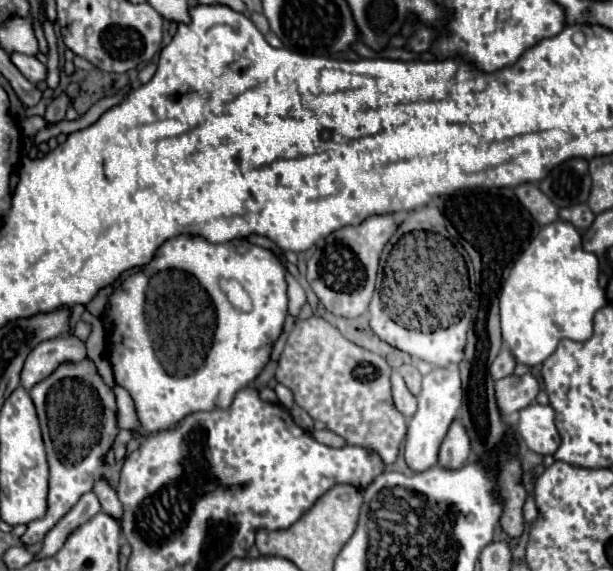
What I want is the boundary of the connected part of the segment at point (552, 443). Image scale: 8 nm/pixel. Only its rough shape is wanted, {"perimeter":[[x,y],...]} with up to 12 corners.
{"perimeter":[[552,406],[520,410],[516,434],[542,456],[554,454],[560,434]]}

